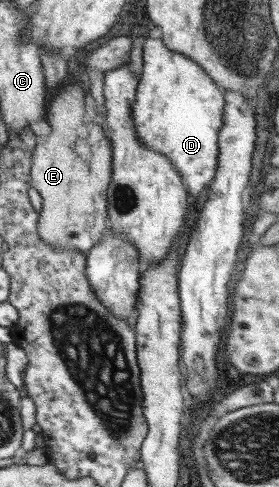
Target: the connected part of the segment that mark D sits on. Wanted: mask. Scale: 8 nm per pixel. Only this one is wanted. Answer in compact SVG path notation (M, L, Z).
M145 37L141 47L142 72L138 77L135 101L131 106L135 137L144 147L164 155L176 167L191 201L191 195L199 197L210 185L218 167L218 131L222 126L224 112L223 91L213 84L213 80L197 63L180 53L169 51L161 38Z

